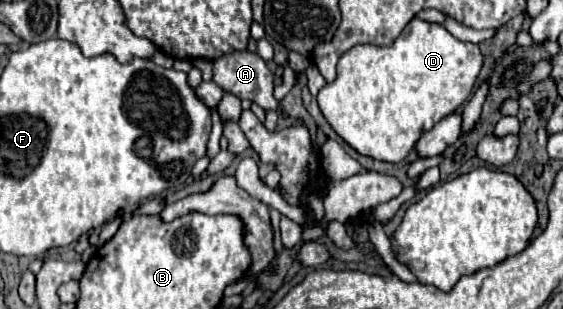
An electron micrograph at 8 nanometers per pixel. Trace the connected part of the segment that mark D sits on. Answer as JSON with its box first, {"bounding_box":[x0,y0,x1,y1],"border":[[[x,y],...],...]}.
{"bounding_box":[317,18,483,162],"border":[[[413,18],[393,46],[357,44],[347,50],[337,64],[337,80],[319,90],[317,102],[331,128],[359,154],[383,162],[401,162],[413,150],[415,138],[431,130],[441,118],[453,114],[473,92],[475,80],[483,66],[477,44],[461,42],[445,26]]]}

